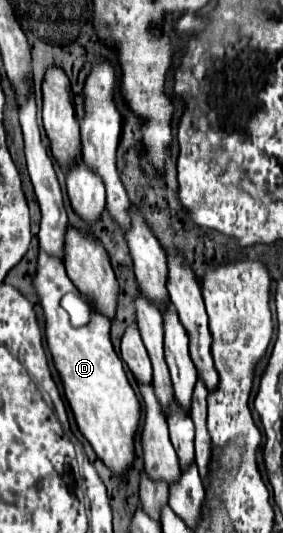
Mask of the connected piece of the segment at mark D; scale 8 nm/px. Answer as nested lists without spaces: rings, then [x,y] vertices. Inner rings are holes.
[[[40,250],[38,256],[38,268],[34,276],[34,286],[40,296],[40,306],[46,316],[46,338],[48,348],[54,358],[54,366],[58,368],[62,382],[64,382],[64,394],[66,400],[74,412],[78,430],[82,436],[92,444],[96,456],[120,478],[126,478],[128,470],[134,464],[134,436],[140,426],[142,406],[132,390],[126,372],[124,362],[118,358],[118,354],[112,348],[110,342],[110,322],[106,316],[92,310],[92,316],[88,324],[76,328],[70,324],[64,308],[60,306],[60,300],[64,294],[80,294],[76,286],[70,282],[64,264],[58,258],[52,258]]]

